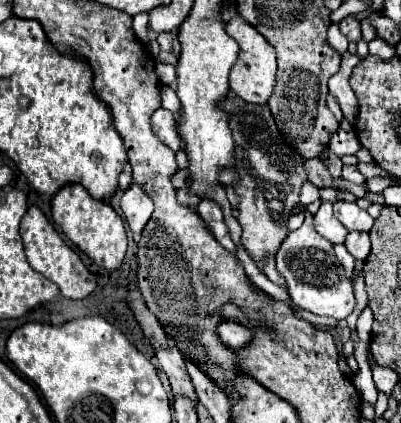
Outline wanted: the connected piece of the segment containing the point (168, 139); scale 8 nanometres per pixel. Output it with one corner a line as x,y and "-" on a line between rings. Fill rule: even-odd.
158,108
154,114
152,114
152,130
154,134
166,142
174,152
178,152
182,148
182,142
178,140
178,134
174,132
174,114
170,110
164,110
164,108

